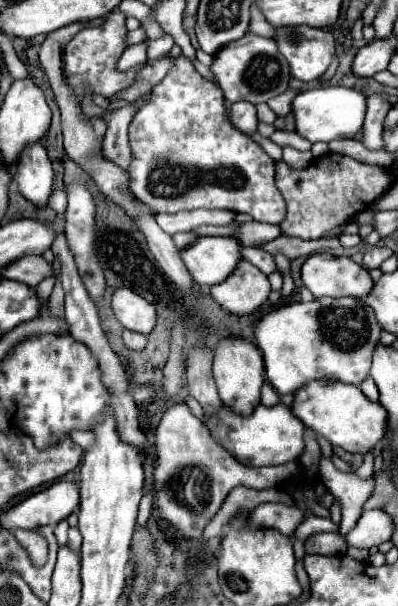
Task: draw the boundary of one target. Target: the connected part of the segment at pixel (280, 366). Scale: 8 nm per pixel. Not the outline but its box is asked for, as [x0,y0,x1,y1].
[252,297,382,393]

